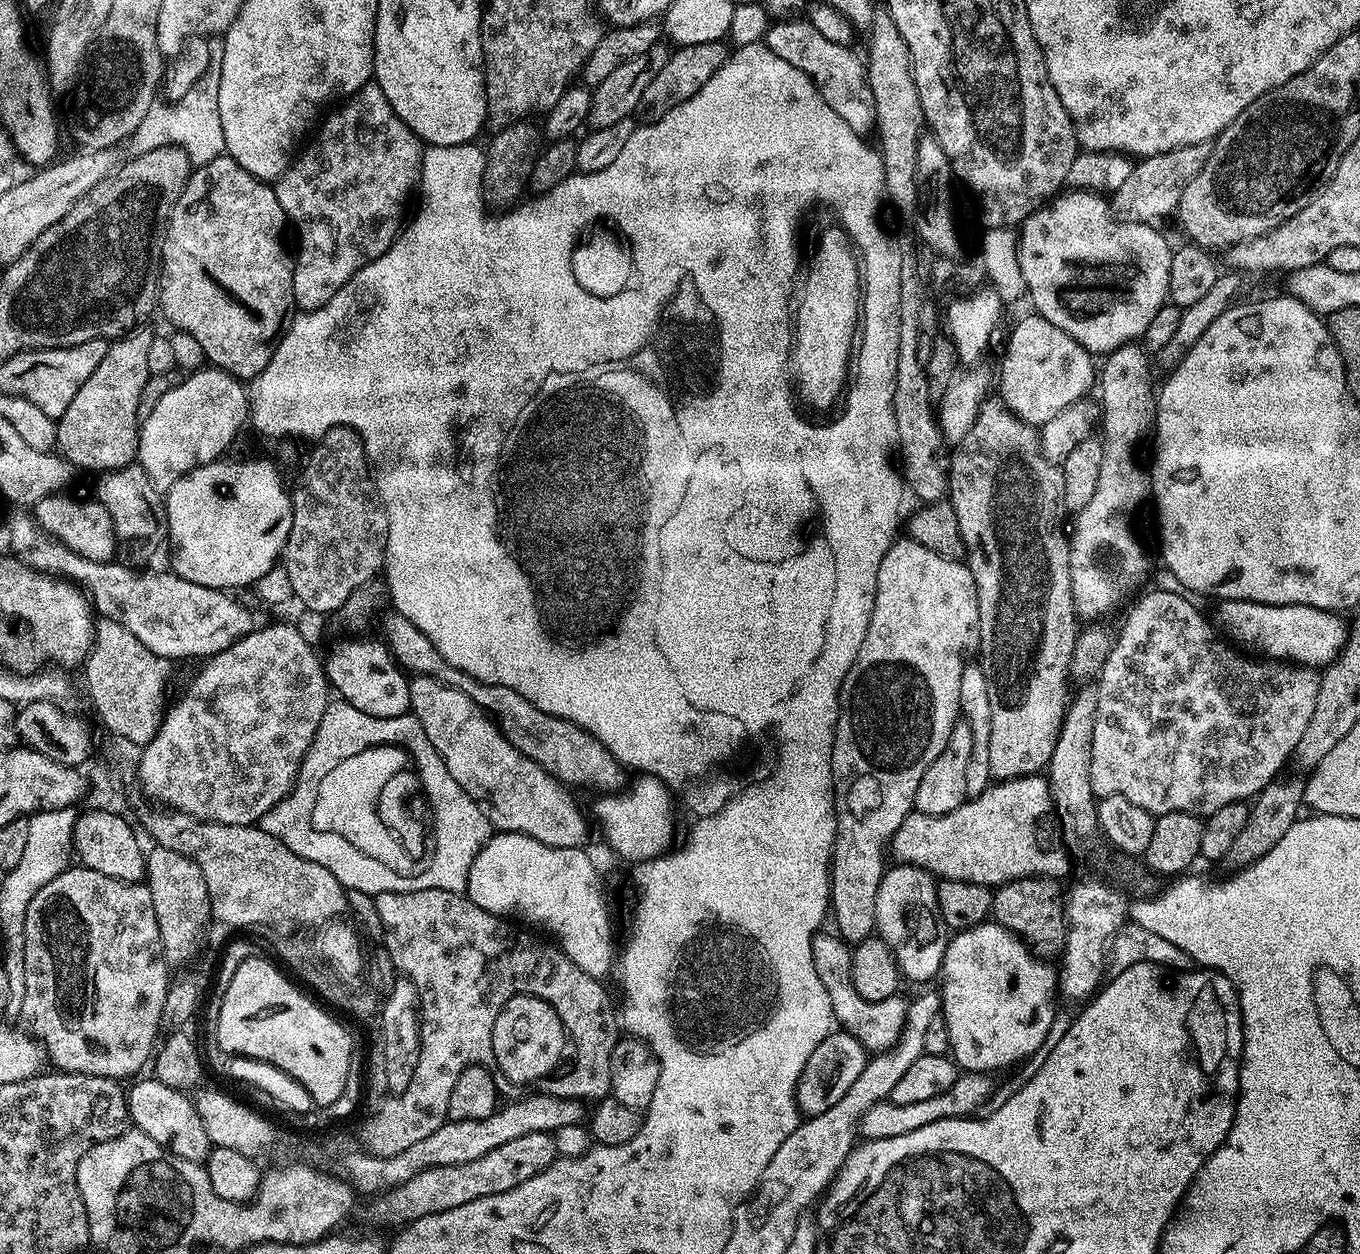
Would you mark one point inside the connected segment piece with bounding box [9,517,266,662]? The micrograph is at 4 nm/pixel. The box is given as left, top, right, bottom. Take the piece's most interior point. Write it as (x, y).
(176, 619)

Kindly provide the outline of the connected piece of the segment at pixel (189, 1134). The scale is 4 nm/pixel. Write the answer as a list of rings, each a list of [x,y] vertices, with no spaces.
[[[155,1078],[139,1080],[137,1079],[137,1084],[133,1088],[129,1087],[126,1092],[131,1123],[139,1131],[154,1138],[154,1142],[161,1144],[177,1161],[207,1161],[213,1144],[207,1136],[206,1127],[199,1116],[193,1097],[174,1090]]]

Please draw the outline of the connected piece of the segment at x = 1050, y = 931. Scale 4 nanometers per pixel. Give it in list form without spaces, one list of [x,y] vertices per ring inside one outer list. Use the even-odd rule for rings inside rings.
[[[1023,876],[1020,880],[1011,880],[999,885],[992,893],[991,919],[995,923],[1011,929],[1020,938],[1026,941],[1033,949],[1041,948],[1044,952],[1059,953],[1064,947],[1064,941],[1068,938],[1068,918],[1066,915],[1066,896],[1060,893],[1061,881],[1046,876]]]

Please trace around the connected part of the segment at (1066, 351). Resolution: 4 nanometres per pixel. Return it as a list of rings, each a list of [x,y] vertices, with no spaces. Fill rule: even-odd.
[[[1035,314],[1024,316],[1009,334],[1008,345],[1004,348],[1004,361],[1000,364],[1000,372],[998,368],[999,399],[1003,400],[1004,405],[1019,420],[1024,420],[1033,426],[1043,426],[1046,422],[1050,422],[1050,418],[1062,414],[1062,410],[1066,410],[1066,406],[1085,399],[1083,396],[1087,394],[1088,387],[1091,384],[1093,387],[1094,384],[1092,360],[1094,360],[1093,353],[1087,352],[1078,341],[1070,338],[1070,334],[1066,330],[1058,330],[1058,326],[1054,326],[1054,322],[1046,322],[1046,318]]]

